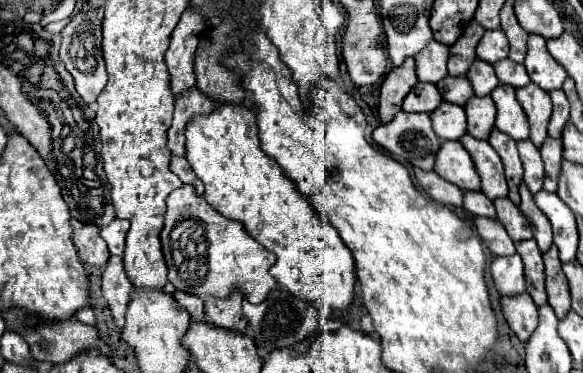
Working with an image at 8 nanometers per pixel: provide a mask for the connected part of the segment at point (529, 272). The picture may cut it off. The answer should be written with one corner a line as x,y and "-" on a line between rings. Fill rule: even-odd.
534,240
516,242
516,252
522,256
524,262
524,278
526,278
526,292
532,296
536,306
546,304
546,288
544,288
544,264
542,252
538,250

